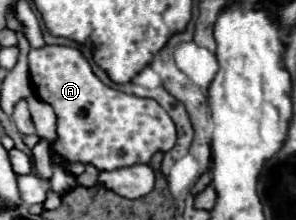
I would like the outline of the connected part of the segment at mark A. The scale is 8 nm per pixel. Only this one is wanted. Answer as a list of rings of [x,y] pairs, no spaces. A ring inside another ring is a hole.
[[[43,46],[29,52],[29,72],[35,94],[49,102],[57,114],[57,142],[53,148],[69,162],[93,164],[97,170],[119,170],[125,166],[147,164],[155,152],[167,152],[175,146],[177,134],[171,116],[149,98],[129,96],[105,86],[91,70],[87,58],[69,46]]]

